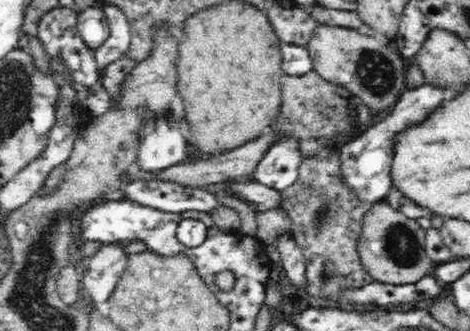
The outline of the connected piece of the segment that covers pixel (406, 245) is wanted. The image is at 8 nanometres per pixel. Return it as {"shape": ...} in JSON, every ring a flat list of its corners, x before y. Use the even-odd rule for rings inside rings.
{"shape":[[377,202,362,218,362,234,357,251,363,267,381,284,407,285,431,276,435,265,425,249,425,234,426,230,421,229,417,221,405,217,387,202]]}

